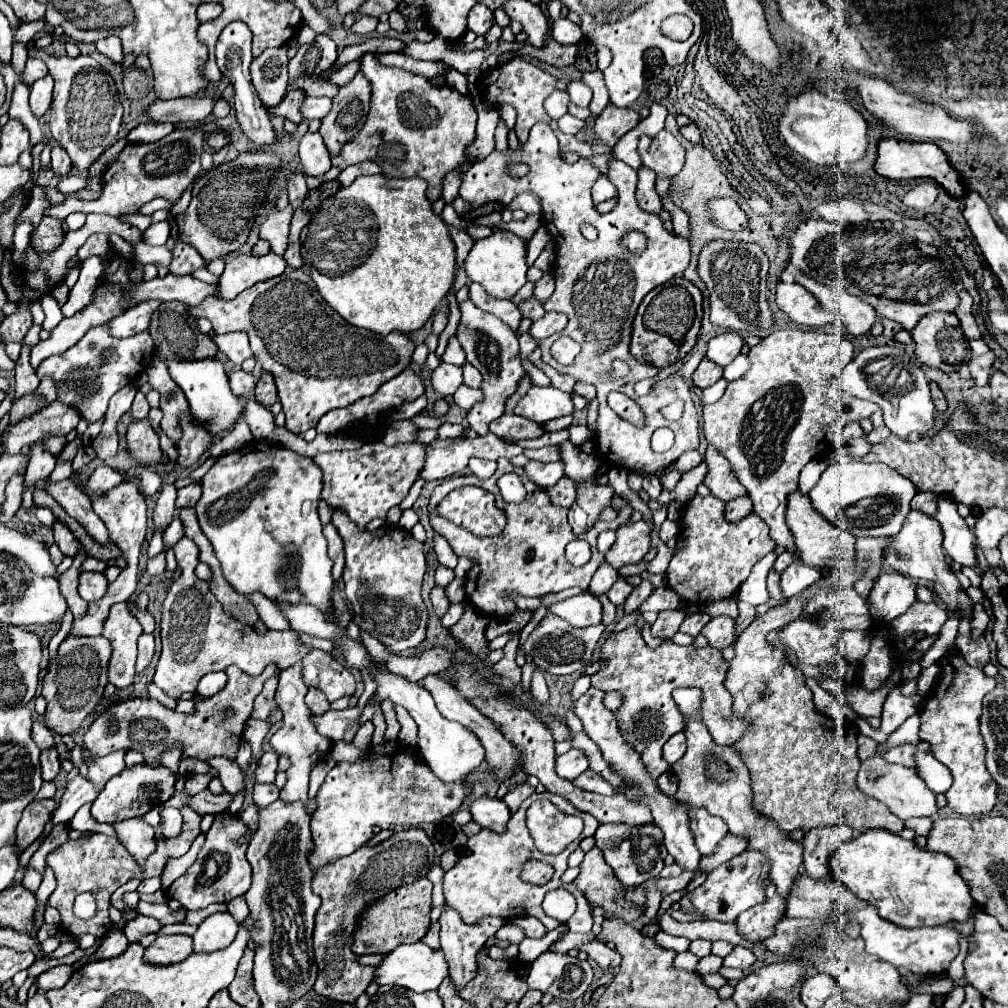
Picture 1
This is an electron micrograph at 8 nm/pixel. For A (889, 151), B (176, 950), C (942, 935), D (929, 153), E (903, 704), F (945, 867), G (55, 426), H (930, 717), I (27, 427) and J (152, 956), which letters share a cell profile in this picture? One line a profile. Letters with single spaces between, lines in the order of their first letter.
A D
B J
C
E
F
G I
H

